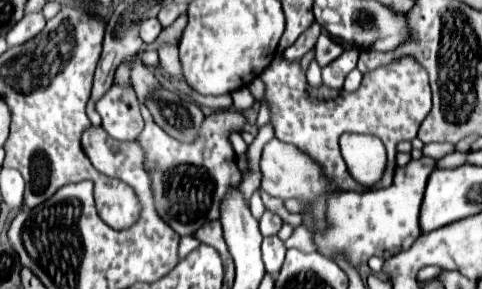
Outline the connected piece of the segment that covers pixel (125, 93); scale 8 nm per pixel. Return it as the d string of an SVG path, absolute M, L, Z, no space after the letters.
M112 85L108 93L96 103L102 117L102 129L118 141L132 141L144 129L144 119L138 109L138 99L132 87Z

